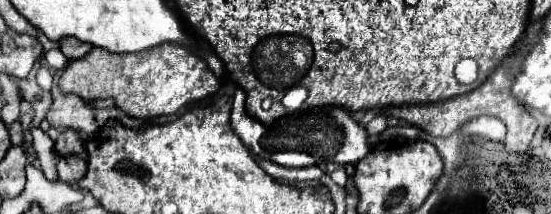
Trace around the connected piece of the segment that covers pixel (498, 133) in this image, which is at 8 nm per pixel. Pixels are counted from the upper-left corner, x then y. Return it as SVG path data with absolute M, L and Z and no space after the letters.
M480 116L480 118L470 120L468 124L464 124L462 134L470 134L470 136L478 134L482 138L502 142L504 140L504 134L506 134L506 126L504 126L502 120L498 120L494 116Z

